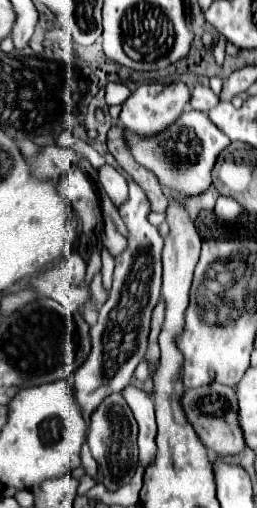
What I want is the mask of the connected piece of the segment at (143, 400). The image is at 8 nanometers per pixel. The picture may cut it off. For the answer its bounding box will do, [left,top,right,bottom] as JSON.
[123,384,155,466]

